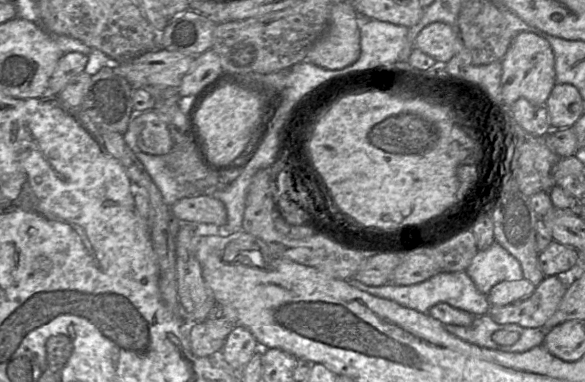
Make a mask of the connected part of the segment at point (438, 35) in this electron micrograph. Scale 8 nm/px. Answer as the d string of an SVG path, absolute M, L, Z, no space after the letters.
M444 22L425 26L415 39L415 48L431 56L436 62L447 63L462 43L458 31Z

